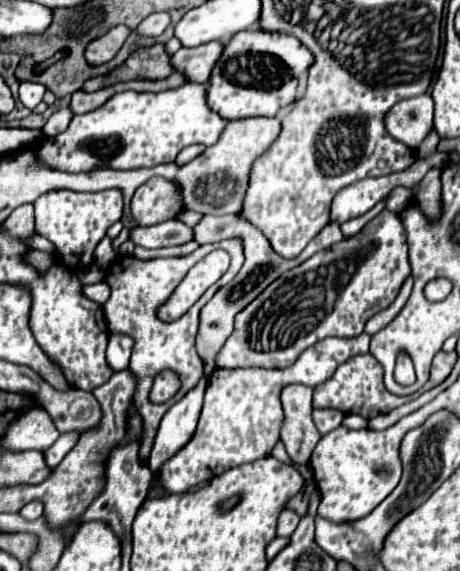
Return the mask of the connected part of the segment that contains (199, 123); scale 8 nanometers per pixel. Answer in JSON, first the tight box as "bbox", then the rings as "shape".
{"bbox":[40,83,228,173],"shape":[[[184,83],[160,93],[116,93],[102,107],[84,115],[74,115],[70,127],[58,137],[44,137],[40,157],[48,167],[72,173],[98,167],[140,169],[170,163],[188,145],[214,145],[228,123],[208,109],[204,91],[206,85]]]}

